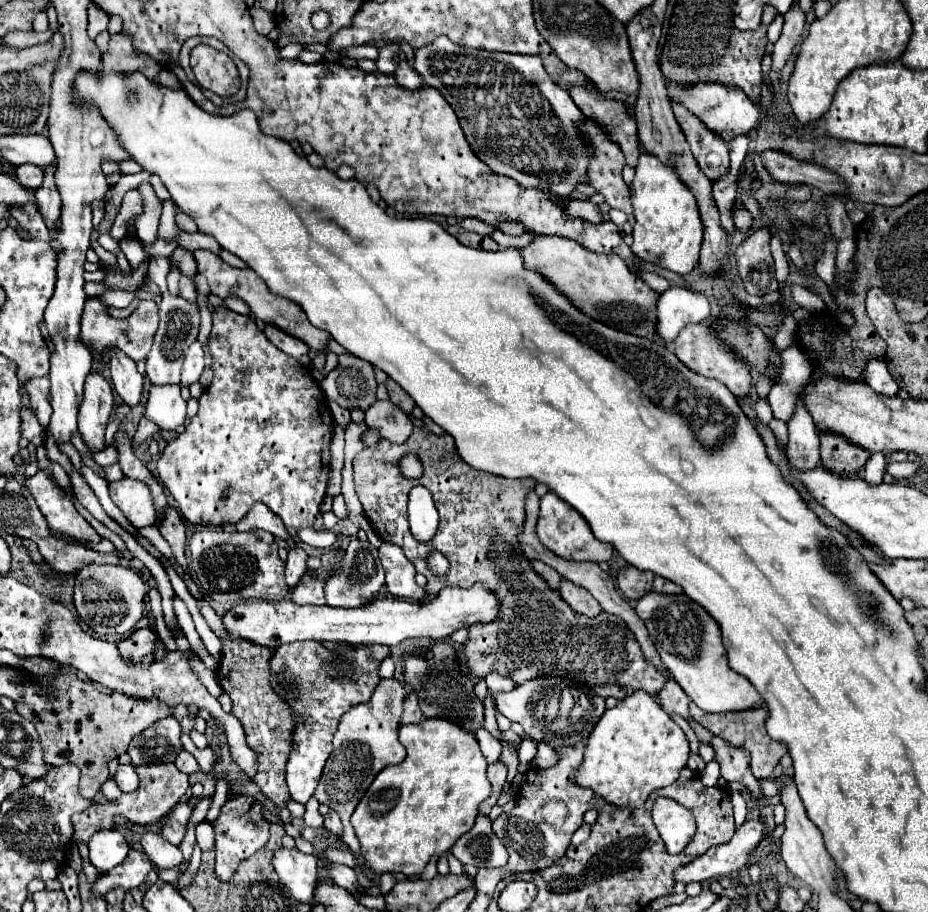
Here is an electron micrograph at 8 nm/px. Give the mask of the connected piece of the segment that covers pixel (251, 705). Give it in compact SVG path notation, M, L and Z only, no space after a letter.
M222 640L222 646L224 646L222 662L216 670L218 684L232 698L234 702L232 714L242 722L246 732L246 742L256 752L258 770L252 780L276 806L282 808L290 798L290 792L284 780L284 768L292 748L294 726L292 726L292 712L288 704L284 704L270 688L268 660L272 652L270 648L258 648L256 644L230 644L230 640Z

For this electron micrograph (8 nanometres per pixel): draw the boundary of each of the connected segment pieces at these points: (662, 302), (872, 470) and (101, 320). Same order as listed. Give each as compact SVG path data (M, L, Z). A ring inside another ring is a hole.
M670 286L656 304L656 332L664 344L674 342L684 324L698 324L710 318L710 302L702 292L692 292L682 286Z
M878 452L878 454L872 454L866 468L864 468L864 474L862 474L862 480L866 480L868 484L882 484L882 478L884 478L884 468L886 468L886 460L884 460L884 452Z
M88 298L86 300L86 308L82 314L82 324L80 324L80 340L98 352L110 350L110 348L118 348L124 354L132 356L134 362L144 360L152 348L152 340L154 340L154 332L158 328L158 306L154 302L146 302L142 300L140 306L124 320L116 320L112 316L106 314L106 304L98 298Z

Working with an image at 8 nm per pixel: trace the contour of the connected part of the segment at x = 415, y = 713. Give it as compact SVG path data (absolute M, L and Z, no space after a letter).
M410 692L404 700L404 712L402 712L402 718L400 718L400 724L410 724L410 722L420 722L424 716L420 712L420 706L418 706L418 698L414 692Z

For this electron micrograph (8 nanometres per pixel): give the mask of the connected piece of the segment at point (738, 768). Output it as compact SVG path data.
M714 736L710 740L710 746L714 748L714 760L720 764L722 770L722 778L726 782L740 782L744 786L748 786L752 790L752 798L758 800L762 798L762 792L758 788L758 780L754 778L752 770L750 770L750 754L742 748L732 748L730 744L726 744L722 738Z

